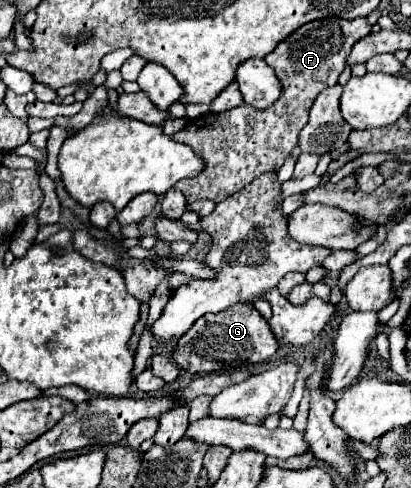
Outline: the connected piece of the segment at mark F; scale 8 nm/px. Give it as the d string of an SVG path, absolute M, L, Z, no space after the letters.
M327 16L303 24L287 40L279 42L277 48L265 56L265 62L273 66L275 76L283 86L279 100L273 102L269 110L255 110L253 106L247 106L247 102L241 102L237 108L221 114L211 112L201 118L187 120L187 126L175 132L171 138L191 146L193 152L205 162L205 168L191 180L179 180L173 188L183 192L189 204L201 198L221 202L229 194L235 194L245 184L255 180L259 174L277 172L289 152L297 146L297 136L307 124L309 108L315 96L323 88L337 84L353 44L369 32L371 26L365 18L343 20Z

